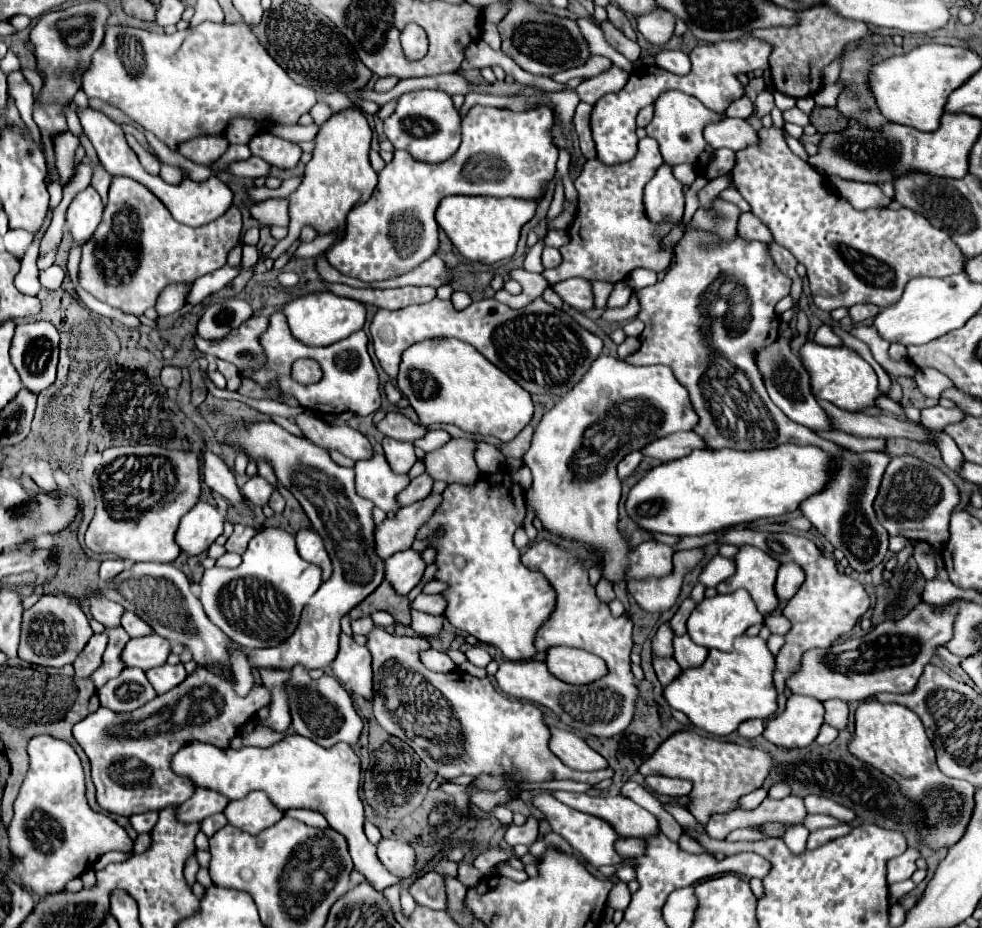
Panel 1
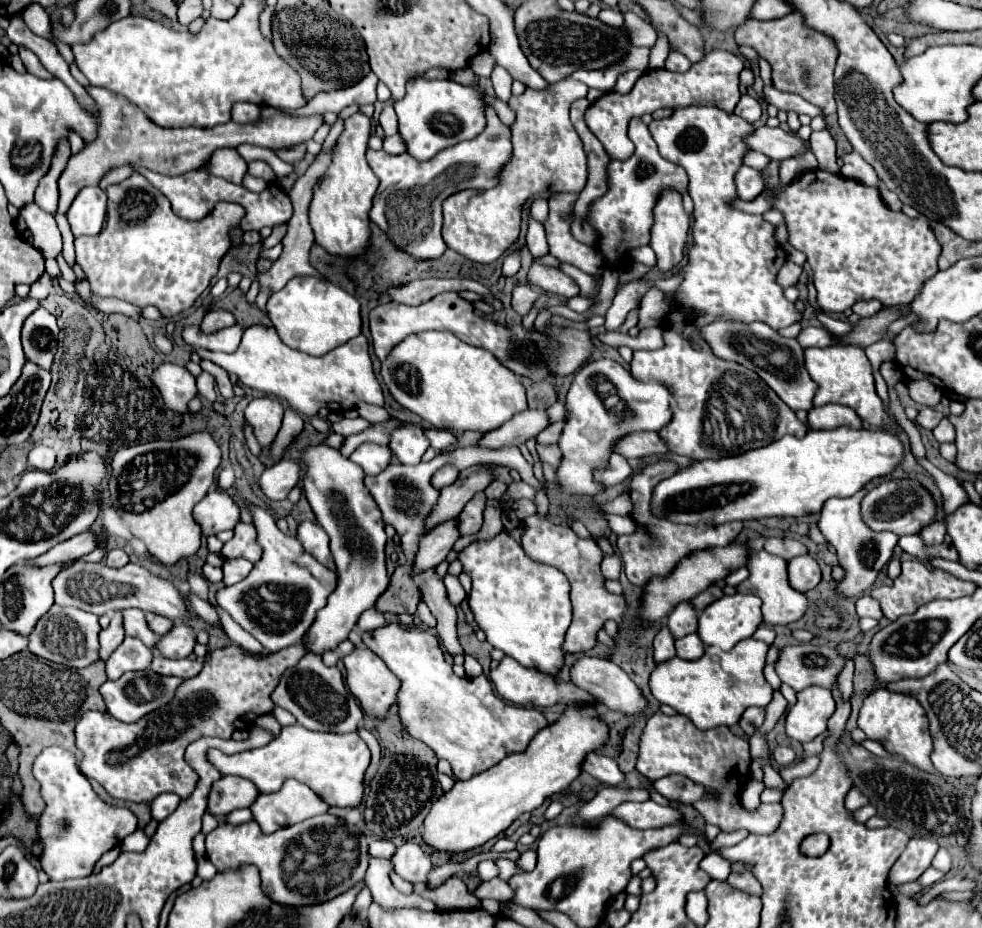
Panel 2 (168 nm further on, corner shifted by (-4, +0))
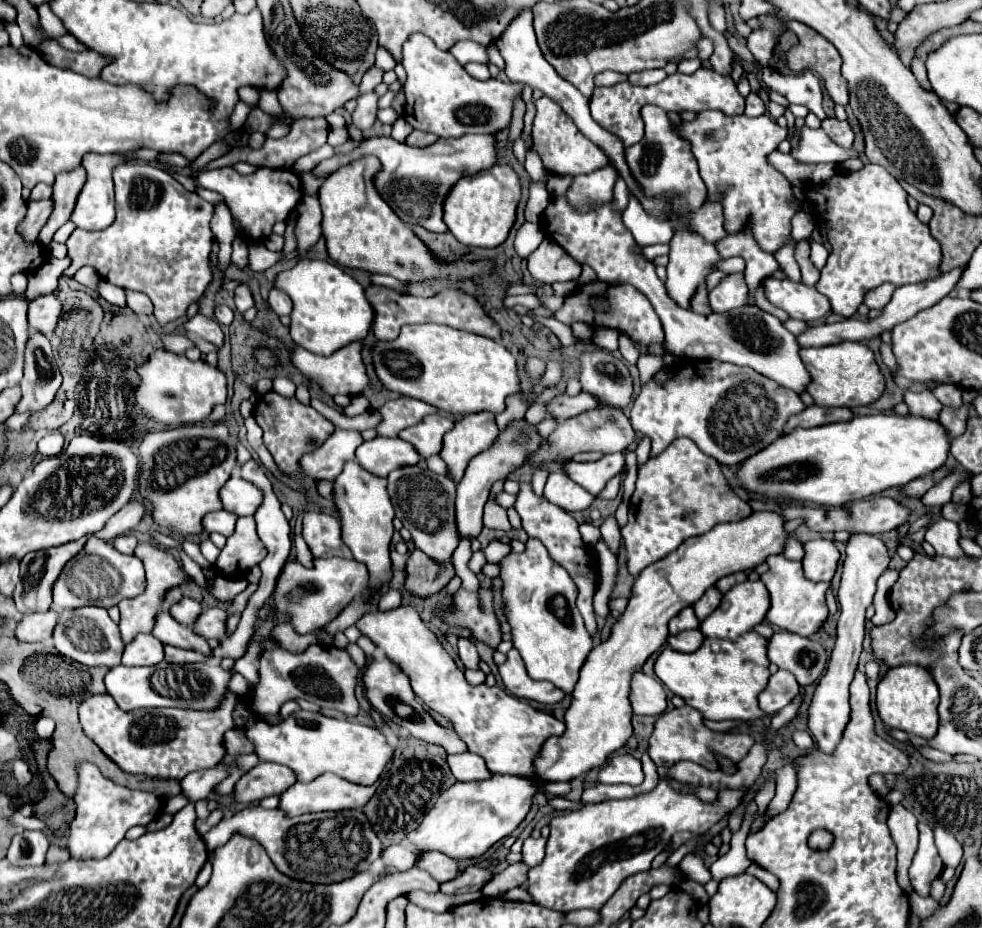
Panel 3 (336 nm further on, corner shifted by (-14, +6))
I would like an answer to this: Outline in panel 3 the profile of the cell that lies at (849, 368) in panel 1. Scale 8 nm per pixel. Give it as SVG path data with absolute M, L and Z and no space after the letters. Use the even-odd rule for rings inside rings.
M843 341L827 347L807 347L807 349L801 349L801 359L813 377L807 391L815 399L815 405L821 405L821 407L871 405L885 391L885 377L879 365L875 363L875 355L867 347L867 343Z

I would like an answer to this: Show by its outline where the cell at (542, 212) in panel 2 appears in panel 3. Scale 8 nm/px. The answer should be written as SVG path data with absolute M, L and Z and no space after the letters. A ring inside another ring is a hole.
M553 175L547 181L547 191L551 197L563 197L569 185L571 185L571 175Z

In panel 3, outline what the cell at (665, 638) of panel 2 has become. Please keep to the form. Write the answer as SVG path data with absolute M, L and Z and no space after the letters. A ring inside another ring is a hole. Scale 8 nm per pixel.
M687 607L677 617L673 617L669 621L669 635L677 635L677 633L681 633L685 629L697 629L697 627L699 627L699 621L697 621L693 609Z

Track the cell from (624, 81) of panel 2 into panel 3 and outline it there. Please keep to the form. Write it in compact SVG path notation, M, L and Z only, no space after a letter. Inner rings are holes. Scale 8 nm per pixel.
M651 69L651 71L641 71L641 73L631 73L629 75L629 83L631 85L653 85L659 83L667 77L667 73L663 69Z

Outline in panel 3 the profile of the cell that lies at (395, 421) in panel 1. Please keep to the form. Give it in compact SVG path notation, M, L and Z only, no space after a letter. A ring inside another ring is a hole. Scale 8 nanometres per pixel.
M489 411L461 417L455 427L443 437L443 449L439 453L447 463L449 477L459 483L469 459L473 459L481 451L487 451L489 443L493 443L497 435L499 431L495 425L495 415L491 415Z

